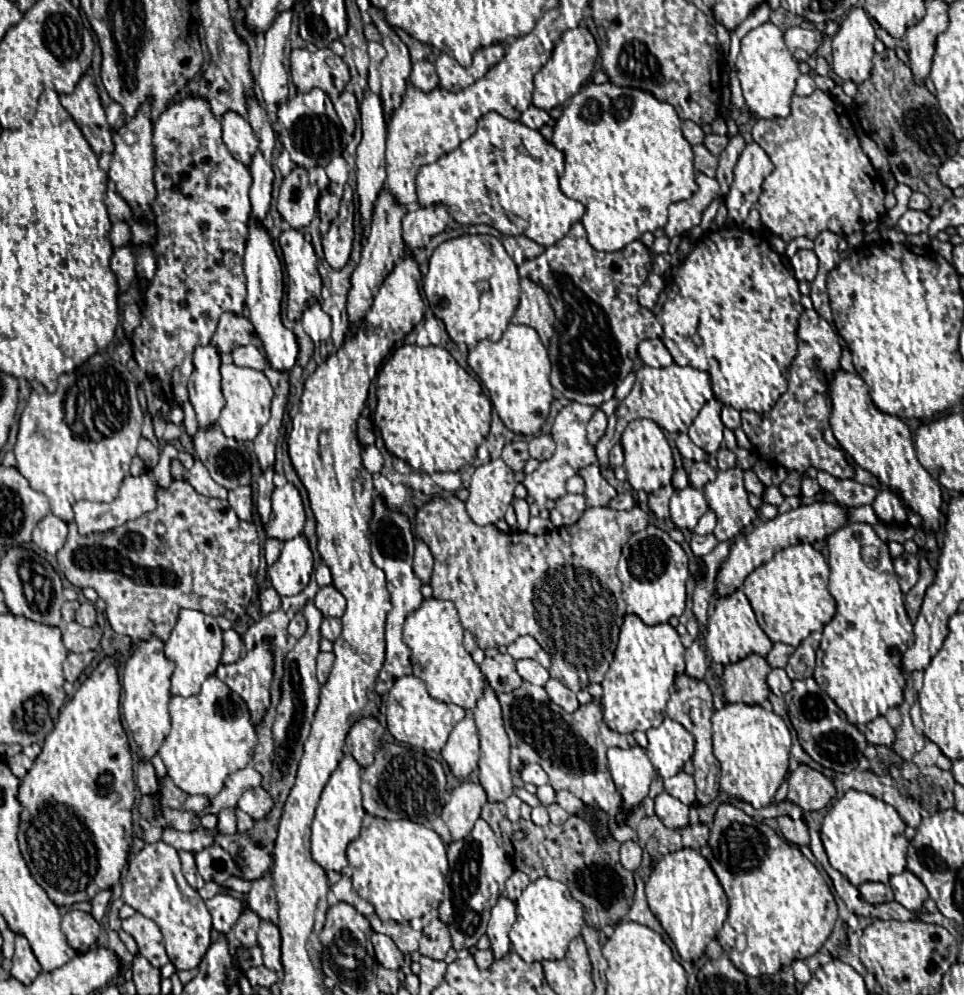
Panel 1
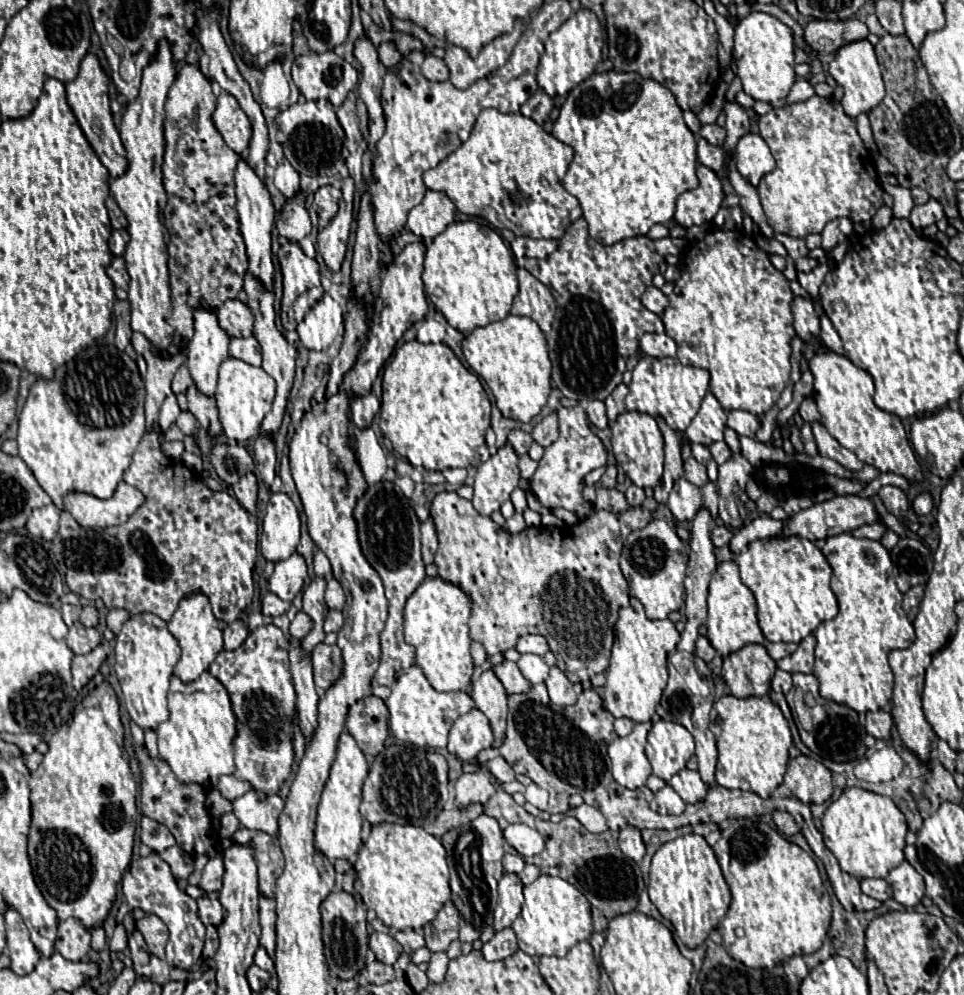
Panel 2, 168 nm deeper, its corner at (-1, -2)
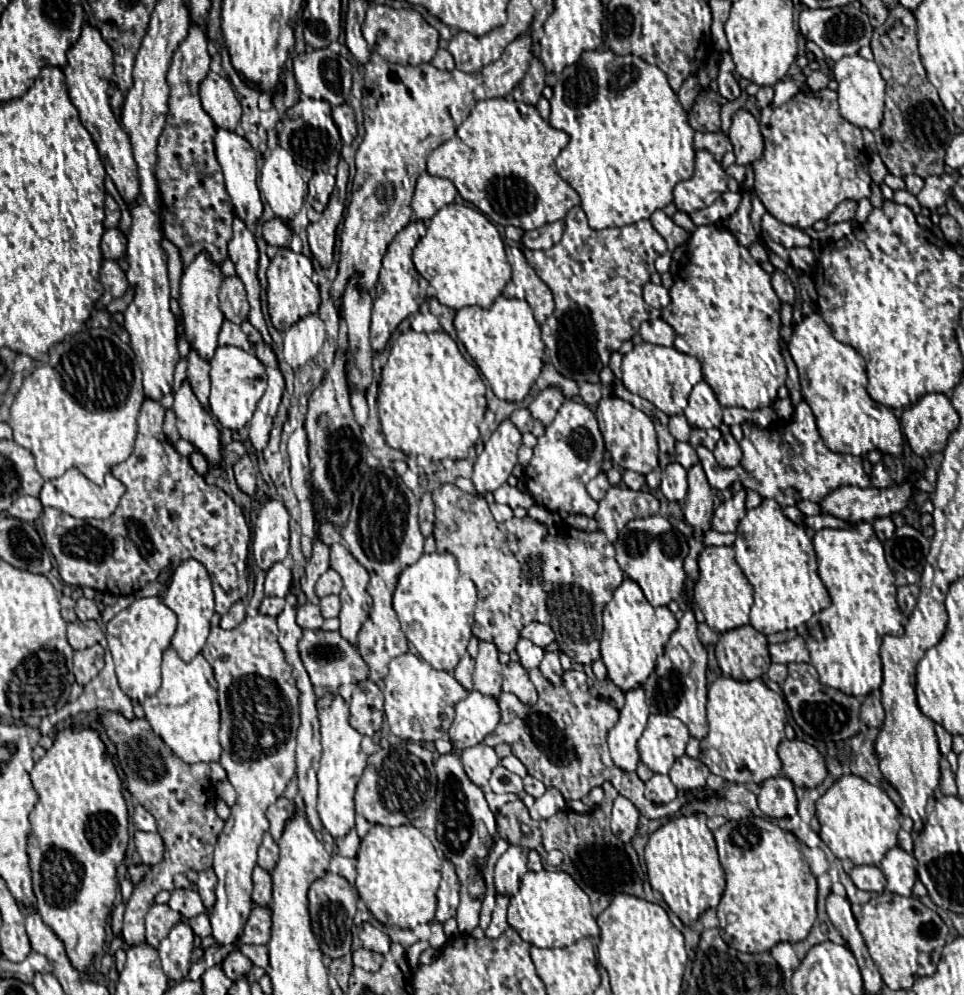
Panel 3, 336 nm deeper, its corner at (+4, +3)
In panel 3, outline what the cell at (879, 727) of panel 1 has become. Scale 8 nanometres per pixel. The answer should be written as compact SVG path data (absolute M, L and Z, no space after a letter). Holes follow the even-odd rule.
M871 693L871 695L867 695L867 697L863 699L863 705L861 705L861 719L865 721L867 727L881 727L883 719L885 719L885 713L883 713L879 695Z

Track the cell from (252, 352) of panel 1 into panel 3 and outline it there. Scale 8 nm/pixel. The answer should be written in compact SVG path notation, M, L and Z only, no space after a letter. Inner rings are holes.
M225 321L223 327L221 327L221 333L219 333L219 345L233 345L233 347L251 351L249 339L245 337L243 329L241 329L239 325L231 323L231 321Z

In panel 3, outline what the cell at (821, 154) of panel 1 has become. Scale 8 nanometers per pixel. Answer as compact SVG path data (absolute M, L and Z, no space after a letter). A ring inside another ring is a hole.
M831 89L823 91L801 91L785 105L769 105L761 111L761 135L765 139L765 151L759 161L753 163L755 183L753 189L765 209L785 225L809 229L815 221L825 219L841 201L861 201L871 195L869 159L863 147L861 131L839 115L837 93Z

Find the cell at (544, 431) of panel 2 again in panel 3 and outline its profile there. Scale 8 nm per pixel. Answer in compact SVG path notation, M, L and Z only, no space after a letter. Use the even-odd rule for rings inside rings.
M549 387L549 389L541 391L537 399L531 401L529 411L531 411L535 421L543 423L543 427L549 427L553 423L553 417L557 415L563 401L565 401L565 397L561 395L561 391L555 389L555 387Z

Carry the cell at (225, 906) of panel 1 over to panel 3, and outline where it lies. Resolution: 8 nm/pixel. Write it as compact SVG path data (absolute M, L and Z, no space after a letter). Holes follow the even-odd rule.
M173 889L173 895L169 899L169 907L173 911L181 913L185 919L207 913L207 909L195 889Z

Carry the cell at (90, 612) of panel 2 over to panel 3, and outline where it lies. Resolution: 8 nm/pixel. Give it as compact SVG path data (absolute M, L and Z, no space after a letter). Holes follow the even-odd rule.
M81 597L81 599L77 601L75 613L77 613L79 621L89 621L89 619L99 619L99 617L101 617L95 601L89 601L89 599L85 599L85 597Z

